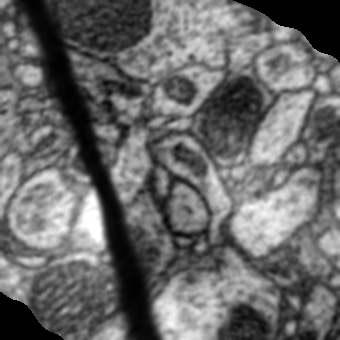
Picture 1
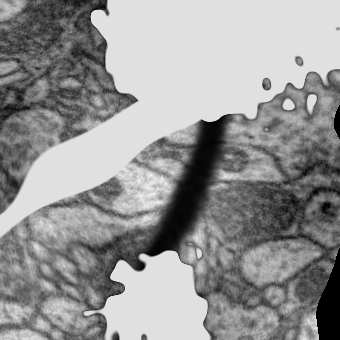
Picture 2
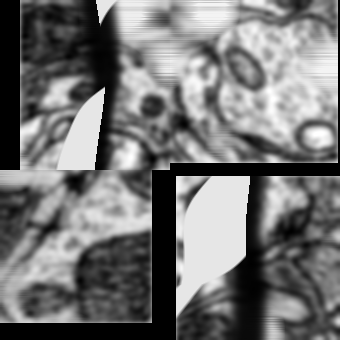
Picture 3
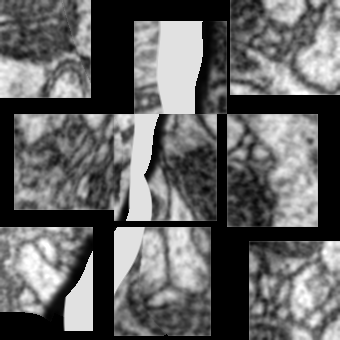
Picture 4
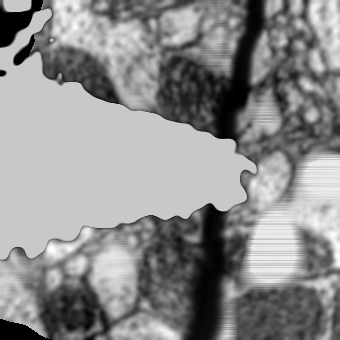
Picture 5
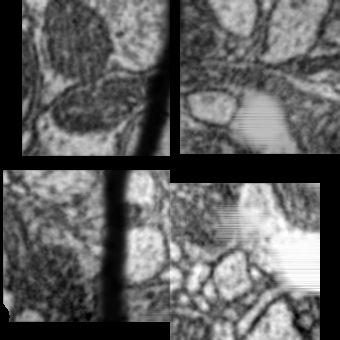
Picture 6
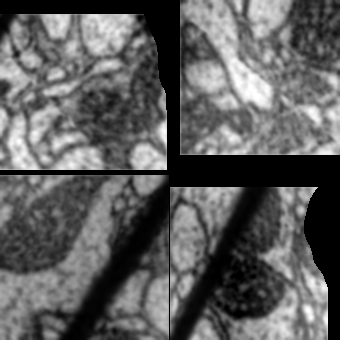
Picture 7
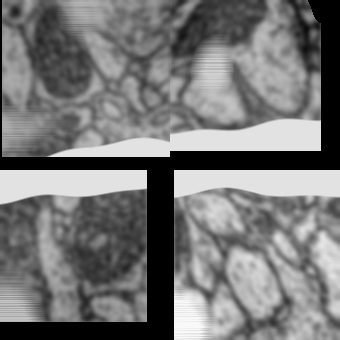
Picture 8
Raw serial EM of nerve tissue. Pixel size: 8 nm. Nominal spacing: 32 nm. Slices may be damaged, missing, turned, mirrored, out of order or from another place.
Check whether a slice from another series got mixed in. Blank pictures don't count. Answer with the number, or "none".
3

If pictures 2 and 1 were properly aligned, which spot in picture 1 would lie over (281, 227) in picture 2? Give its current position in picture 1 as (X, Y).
(258, 106)

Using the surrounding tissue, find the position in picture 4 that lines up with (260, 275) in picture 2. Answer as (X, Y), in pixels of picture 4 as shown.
(293, 5)

